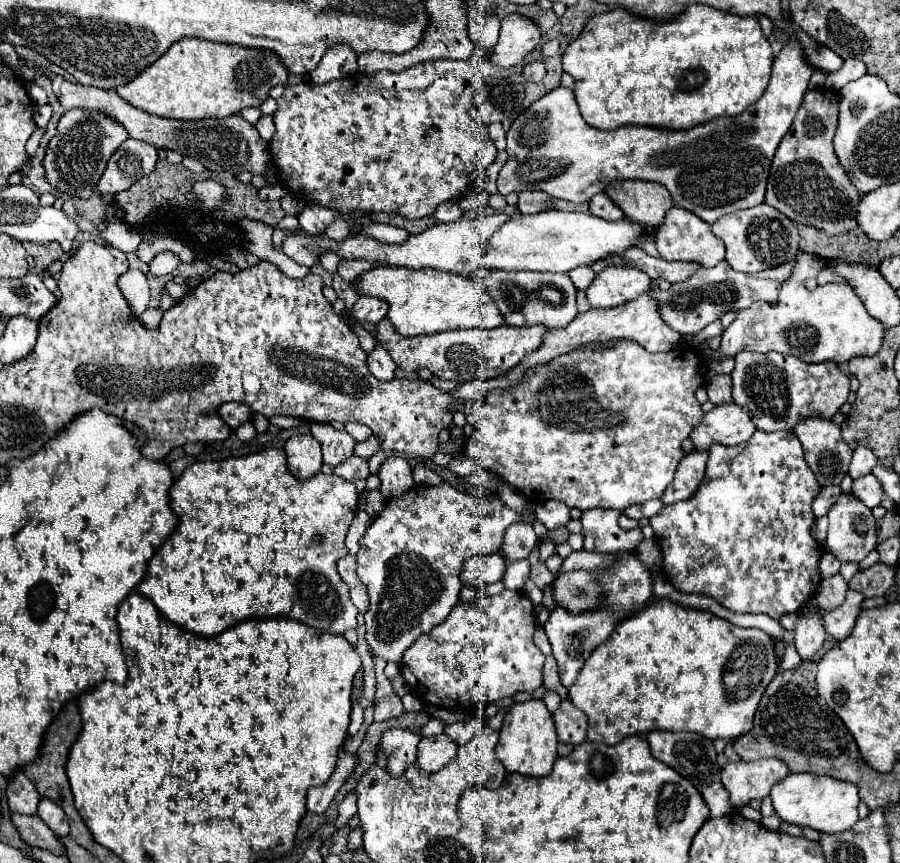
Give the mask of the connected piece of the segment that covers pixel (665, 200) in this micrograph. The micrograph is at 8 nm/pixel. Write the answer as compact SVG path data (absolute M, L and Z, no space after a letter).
M614 181L604 191L628 219L644 221L644 225L660 225L674 207L670 191L650 181Z

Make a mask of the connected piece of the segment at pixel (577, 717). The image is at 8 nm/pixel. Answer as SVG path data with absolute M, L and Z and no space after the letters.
M564 699L552 717L554 717L558 741L572 745L586 741L586 729L588 729L586 715L570 699Z

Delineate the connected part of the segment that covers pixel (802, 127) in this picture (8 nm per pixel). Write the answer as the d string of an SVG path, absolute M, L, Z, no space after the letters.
M814 89L806 91L804 103L800 105L796 119L790 127L790 131L782 137L776 155L772 159L770 177L768 177L768 191L766 191L766 203L786 217L790 217L796 223L812 225L818 229L824 229L826 233L844 233L844 229L854 229L856 219L856 205L860 201L860 195L856 193L854 185L848 181L848 175L844 173L844 167L840 161L836 161L832 137L836 133L836 121L838 121L838 93L832 89Z

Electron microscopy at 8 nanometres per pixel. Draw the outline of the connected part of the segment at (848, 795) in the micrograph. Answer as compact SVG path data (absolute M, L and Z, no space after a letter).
M790 773L784 781L776 783L772 787L772 803L776 813L792 825L800 827L812 827L820 833L842 833L856 825L858 817L858 805L860 795L856 785L846 781L836 781L830 777L816 777L816 775L804 775L804 773Z

